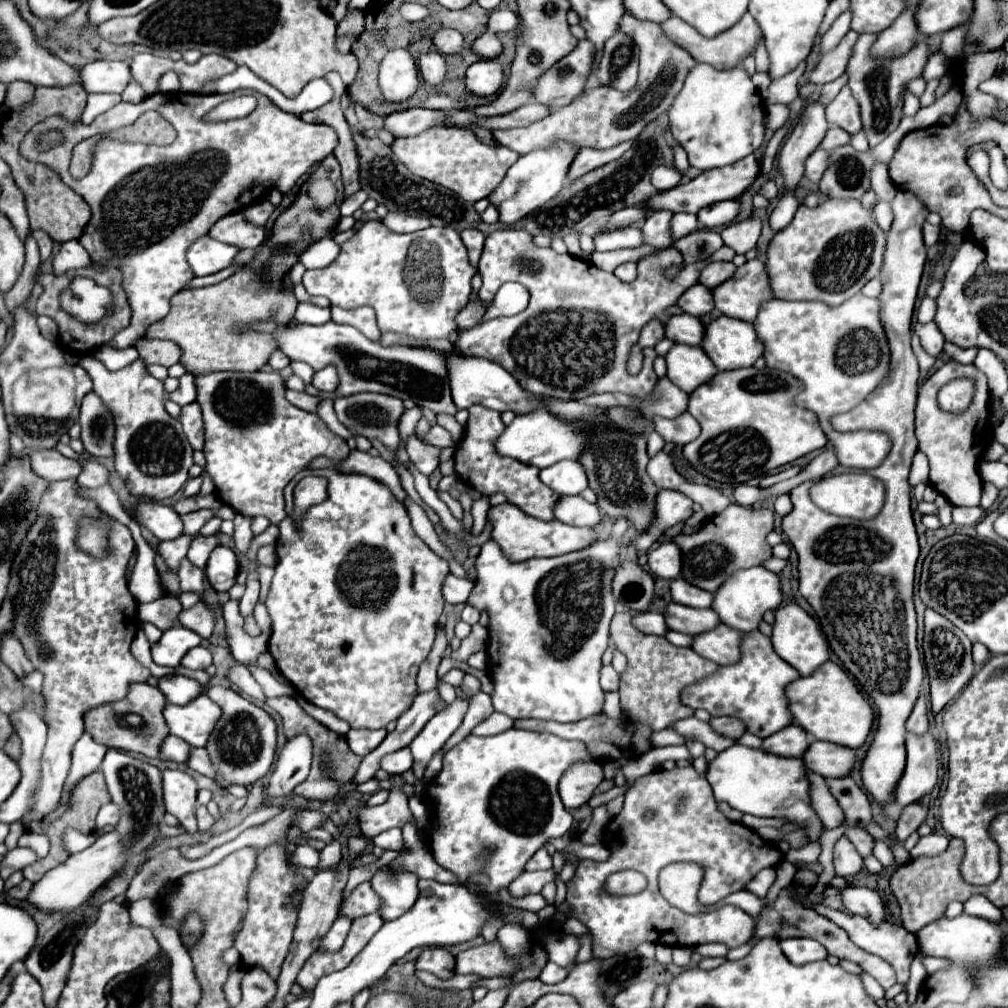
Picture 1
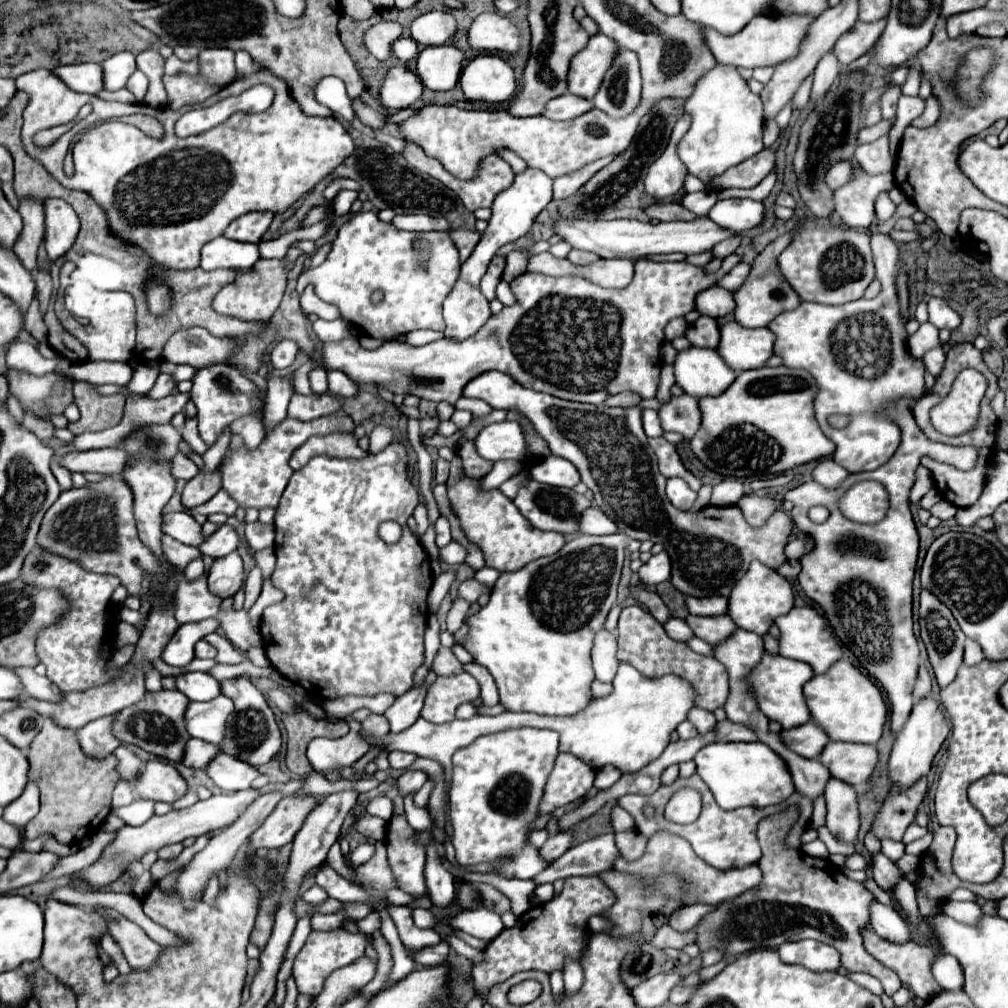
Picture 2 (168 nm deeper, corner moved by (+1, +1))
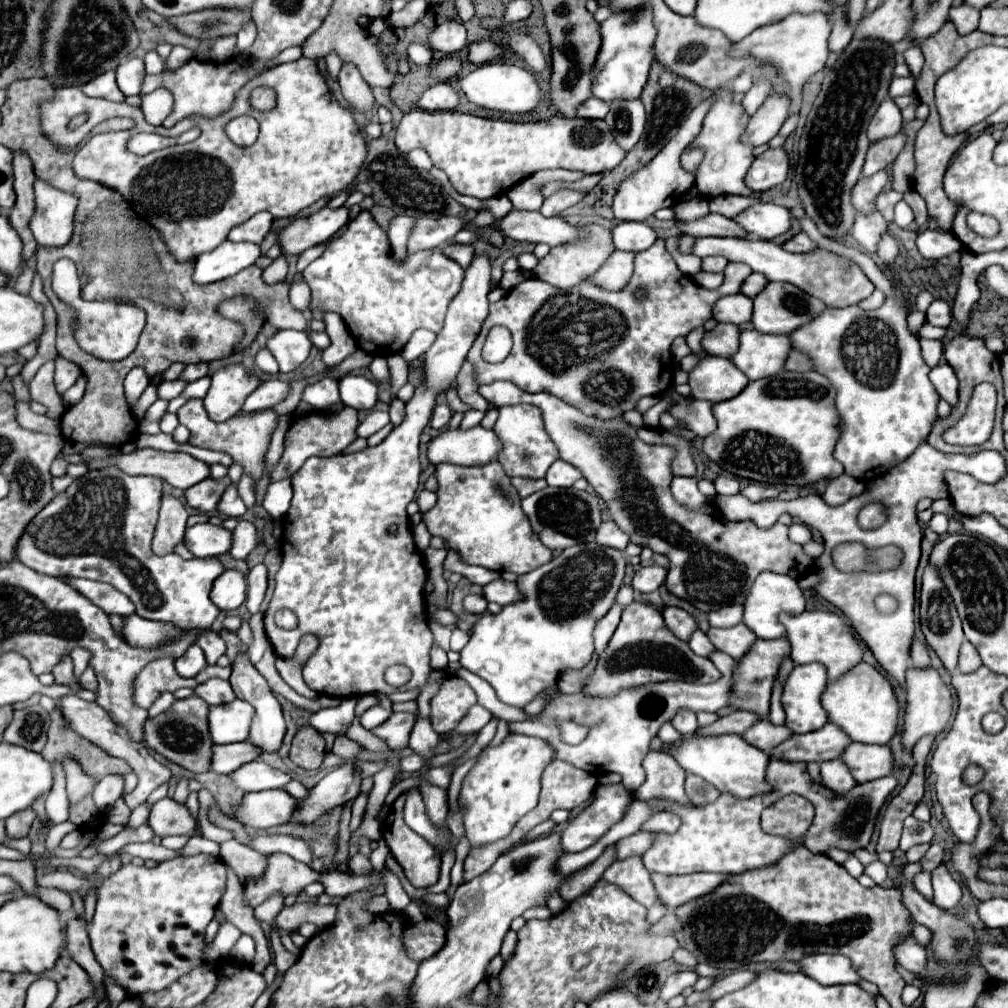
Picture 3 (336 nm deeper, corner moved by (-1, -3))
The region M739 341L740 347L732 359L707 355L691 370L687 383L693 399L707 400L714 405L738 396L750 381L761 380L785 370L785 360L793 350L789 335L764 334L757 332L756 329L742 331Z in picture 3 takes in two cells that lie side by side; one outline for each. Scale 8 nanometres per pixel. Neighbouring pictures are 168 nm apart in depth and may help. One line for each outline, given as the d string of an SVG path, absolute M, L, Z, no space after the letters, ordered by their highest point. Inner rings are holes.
M756 329L744 330L739 336L740 347L732 357L750 381L761 380L785 370L785 360L793 350L789 335L770 335Z
M704 356L689 373L688 382L693 399L716 404L738 396L750 380L732 363L732 359Z

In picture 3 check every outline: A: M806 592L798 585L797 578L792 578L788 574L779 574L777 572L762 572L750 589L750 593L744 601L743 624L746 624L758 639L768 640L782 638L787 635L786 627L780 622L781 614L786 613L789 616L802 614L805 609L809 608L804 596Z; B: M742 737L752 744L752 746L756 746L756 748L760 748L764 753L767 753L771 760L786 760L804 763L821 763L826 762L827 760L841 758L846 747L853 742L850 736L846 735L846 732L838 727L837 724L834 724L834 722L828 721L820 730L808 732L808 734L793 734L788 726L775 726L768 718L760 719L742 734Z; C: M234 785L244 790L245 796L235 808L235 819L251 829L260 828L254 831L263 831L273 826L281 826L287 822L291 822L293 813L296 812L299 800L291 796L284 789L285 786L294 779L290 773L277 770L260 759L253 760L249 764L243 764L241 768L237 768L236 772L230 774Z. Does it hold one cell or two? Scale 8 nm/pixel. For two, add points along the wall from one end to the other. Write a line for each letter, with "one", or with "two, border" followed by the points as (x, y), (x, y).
A: one
B: two, border (793, 735), (779, 744), (766, 752)
C: two, border (283, 789), (262, 789), (245, 793)

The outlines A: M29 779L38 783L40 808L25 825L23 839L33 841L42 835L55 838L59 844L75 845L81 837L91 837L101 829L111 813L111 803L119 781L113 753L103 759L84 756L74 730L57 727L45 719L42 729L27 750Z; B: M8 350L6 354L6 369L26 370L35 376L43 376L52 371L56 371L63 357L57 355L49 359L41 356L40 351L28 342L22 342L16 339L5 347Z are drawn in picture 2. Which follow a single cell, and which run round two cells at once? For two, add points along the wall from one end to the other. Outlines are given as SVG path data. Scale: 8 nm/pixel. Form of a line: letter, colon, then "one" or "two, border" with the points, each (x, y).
A: one
B: one

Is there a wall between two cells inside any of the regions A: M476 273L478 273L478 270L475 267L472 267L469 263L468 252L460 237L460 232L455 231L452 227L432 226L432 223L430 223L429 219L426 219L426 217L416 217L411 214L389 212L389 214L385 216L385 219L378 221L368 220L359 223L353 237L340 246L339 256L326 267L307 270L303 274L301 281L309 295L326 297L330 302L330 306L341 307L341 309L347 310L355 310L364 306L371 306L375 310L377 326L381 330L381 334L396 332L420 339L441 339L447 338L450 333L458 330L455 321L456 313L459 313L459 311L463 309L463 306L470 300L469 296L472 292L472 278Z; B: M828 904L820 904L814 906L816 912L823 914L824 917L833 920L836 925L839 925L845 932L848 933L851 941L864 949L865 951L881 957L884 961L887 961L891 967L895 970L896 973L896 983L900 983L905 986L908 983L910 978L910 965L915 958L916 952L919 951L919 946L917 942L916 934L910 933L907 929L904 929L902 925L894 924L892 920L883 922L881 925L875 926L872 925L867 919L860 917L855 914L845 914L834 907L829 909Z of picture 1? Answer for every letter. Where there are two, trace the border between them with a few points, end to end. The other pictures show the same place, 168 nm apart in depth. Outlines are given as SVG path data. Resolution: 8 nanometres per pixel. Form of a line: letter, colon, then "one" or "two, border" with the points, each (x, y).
A: two, border (382, 220), (389, 229), (395, 232), (412, 232), (431, 226)
B: one

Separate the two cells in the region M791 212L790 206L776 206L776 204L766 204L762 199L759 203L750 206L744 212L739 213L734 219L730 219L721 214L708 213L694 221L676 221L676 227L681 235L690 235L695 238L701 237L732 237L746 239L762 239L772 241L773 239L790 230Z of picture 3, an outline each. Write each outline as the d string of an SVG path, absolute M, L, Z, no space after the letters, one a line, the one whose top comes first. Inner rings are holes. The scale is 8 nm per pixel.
M762 199L733 220L751 234L751 239L772 241L776 236L782 236L790 230L790 206L784 208L776 204L766 204L766 200Z
M708 213L694 221L676 221L681 235L701 237L732 237L751 239L751 234L737 224L735 220L721 214Z

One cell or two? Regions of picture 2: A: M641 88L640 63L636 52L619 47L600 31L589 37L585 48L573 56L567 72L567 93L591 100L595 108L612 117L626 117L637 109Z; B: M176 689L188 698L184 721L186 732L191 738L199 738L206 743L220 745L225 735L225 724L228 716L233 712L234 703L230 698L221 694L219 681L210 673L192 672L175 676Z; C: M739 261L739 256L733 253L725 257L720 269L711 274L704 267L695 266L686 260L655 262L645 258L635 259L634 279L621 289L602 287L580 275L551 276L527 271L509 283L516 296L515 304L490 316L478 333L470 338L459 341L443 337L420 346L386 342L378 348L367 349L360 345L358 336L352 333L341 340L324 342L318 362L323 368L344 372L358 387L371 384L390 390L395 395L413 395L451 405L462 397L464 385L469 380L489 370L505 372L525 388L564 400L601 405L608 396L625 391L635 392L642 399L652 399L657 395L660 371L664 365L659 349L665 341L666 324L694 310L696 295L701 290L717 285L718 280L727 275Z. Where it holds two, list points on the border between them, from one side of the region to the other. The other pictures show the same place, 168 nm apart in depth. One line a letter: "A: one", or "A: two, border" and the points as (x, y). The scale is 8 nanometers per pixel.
A: two, border (619, 47), (611, 59), (611, 63), (605, 71), (592, 100)
B: two, border (220, 693), (207, 701), (189, 701)
C: one

